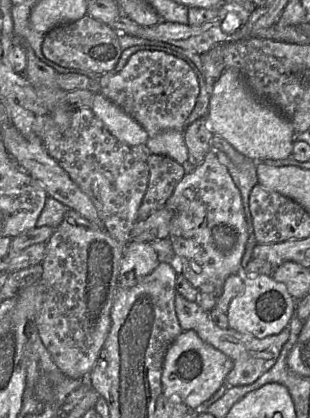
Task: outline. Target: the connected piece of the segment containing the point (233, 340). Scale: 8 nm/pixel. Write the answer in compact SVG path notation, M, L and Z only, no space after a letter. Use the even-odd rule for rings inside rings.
M177 291L175 294L175 310L183 331L194 330L202 341L221 351L232 360L233 367L225 379L229 386L249 385L271 369L277 362L282 348L290 336L289 325L281 333L265 338L257 338L251 334L237 332L230 328L222 329L197 302L188 301Z

